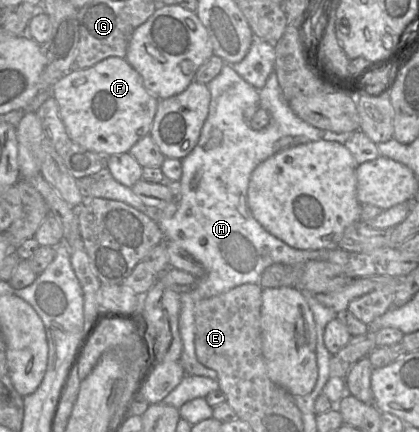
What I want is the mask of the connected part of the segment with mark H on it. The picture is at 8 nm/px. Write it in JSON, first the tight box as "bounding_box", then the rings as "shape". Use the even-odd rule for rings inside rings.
{"bounding_box":[84,63,351,380],"shape":[[[224,63],[221,72],[206,84],[211,95],[209,113],[201,129],[197,145],[186,157],[181,159],[182,176],[179,180],[181,186],[180,200],[174,216],[171,218],[161,218],[158,209],[147,207],[134,194],[131,188],[115,180],[108,169],[104,169],[96,175],[88,176],[94,177],[94,181],[84,193],[89,197],[124,202],[148,215],[158,224],[165,240],[173,242],[187,251],[203,266],[205,275],[202,278],[198,278],[197,285],[190,292],[180,294],[179,330],[183,351],[179,362],[185,369],[187,375],[205,376],[213,380],[218,380],[217,372],[202,365],[196,356],[194,319],[194,307],[196,303],[200,300],[227,292],[239,285],[247,283],[259,284],[263,271],[272,264],[296,265],[310,260],[326,261],[330,251],[330,249],[300,250],[292,248],[271,235],[259,224],[253,217],[247,202],[247,190],[252,172],[261,162],[283,149],[321,139],[335,141],[344,145],[346,139],[351,134],[337,134],[331,131],[323,131],[300,119],[290,109],[288,101],[283,97],[275,71],[270,73],[265,86],[258,91],[241,78],[233,70],[231,65]],[[251,106],[259,106],[269,113],[270,121],[265,128],[256,131],[248,125],[248,121],[244,118],[243,113],[247,107]],[[217,131],[221,132],[222,141],[219,146],[214,146],[211,145],[211,140]]]}

